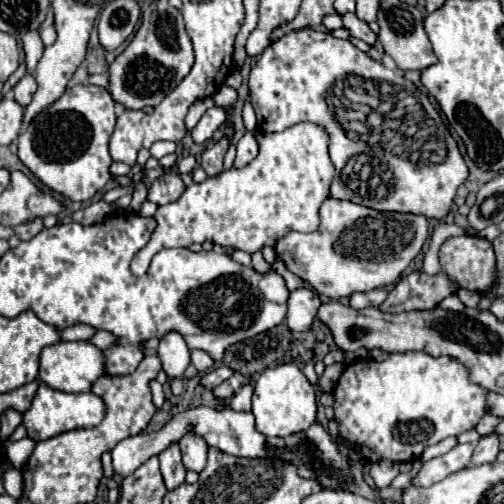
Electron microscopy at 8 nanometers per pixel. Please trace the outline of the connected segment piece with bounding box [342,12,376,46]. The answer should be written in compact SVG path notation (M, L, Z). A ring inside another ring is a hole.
M354 12L344 14L344 16L342 16L342 20L344 20L344 28L348 28L348 30L350 30L350 34L352 34L354 38L360 38L360 40L364 40L366 44L374 46L374 42L376 42L376 34L368 28L368 24L366 24L366 22L358 20Z

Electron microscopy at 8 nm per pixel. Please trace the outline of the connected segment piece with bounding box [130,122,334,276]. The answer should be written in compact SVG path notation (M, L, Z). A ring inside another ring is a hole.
M302 122L276 134L254 130L254 136L258 142L258 156L246 168L226 170L220 176L206 178L200 184L192 184L176 202L160 206L156 210L156 230L152 232L150 242L136 252L130 264L134 276L142 276L148 270L152 256L164 248L184 248L194 242L202 244L204 240L210 240L218 246L238 248L252 254L262 246L274 246L276 240L280 240L292 230L314 232L318 228L318 208L330 196L330 182L334 178L334 166L328 156L328 134L324 132L324 128L310 122Z

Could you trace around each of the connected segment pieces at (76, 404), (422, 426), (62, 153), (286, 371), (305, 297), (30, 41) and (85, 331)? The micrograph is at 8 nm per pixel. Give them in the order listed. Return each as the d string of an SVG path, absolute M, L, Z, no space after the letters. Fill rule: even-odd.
M40 384L36 398L32 400L30 410L24 414L24 424L28 428L28 438L40 442L40 440L48 440L52 436L58 436L62 432L68 430L76 430L76 428L94 428L102 422L106 414L106 406L104 400L92 392L86 394L66 394L66 392L58 392L52 390L46 384Z
M406 352L390 354L382 362L364 358L350 364L342 372L334 388L334 414L340 422L340 434L352 446L358 444L362 456L368 462L378 462L382 458L392 462L412 462L420 458L424 448L438 444L446 436L460 436L462 432L472 430L486 414L486 396L488 390L478 384L472 384L468 378L468 370L454 358L432 358L424 352Z
M76 84L66 88L66 92L48 108L44 108L18 136L18 156L24 166L40 178L48 188L64 194L70 200L90 200L104 184L112 178L110 164L112 158L108 154L108 140L114 132L116 124L116 104L106 88L92 86L92 84Z
M280 364L260 374L254 384L252 414L256 418L256 430L266 436L290 436L294 432L308 430L316 420L316 390L306 380L296 364Z
M300 288L290 292L290 300L288 300L288 328L292 332L302 332L308 330L316 318L316 312L320 308L320 298L314 290L310 288Z
M30 30L28 34L22 36L22 44L24 44L24 52L26 52L26 72L32 74L42 52L44 52L44 44L40 40L38 30Z
M74 324L64 328L60 334L62 334L62 340L80 340L80 338L92 338L96 334L96 328L88 324Z

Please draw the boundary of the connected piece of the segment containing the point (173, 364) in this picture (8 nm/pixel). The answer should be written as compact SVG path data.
M172 330L160 338L158 358L162 360L162 368L168 378L182 378L186 366L190 364L190 350L180 332Z

